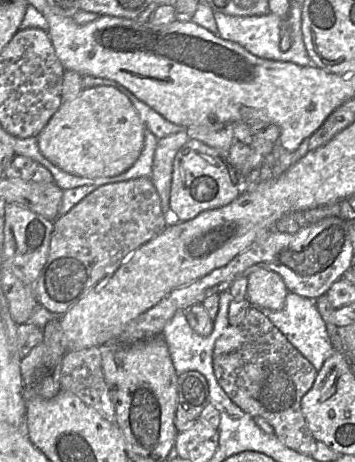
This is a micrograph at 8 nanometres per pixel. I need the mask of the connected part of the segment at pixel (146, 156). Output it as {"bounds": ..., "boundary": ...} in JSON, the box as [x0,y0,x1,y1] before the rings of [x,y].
{"bounds":[94,129,158,185],"boundary":[[[145,129],[144,146],[136,162],[125,172],[113,177],[94,178],[96,184],[105,185],[128,181],[139,177],[151,177],[154,155],[158,138],[149,130]]]}

